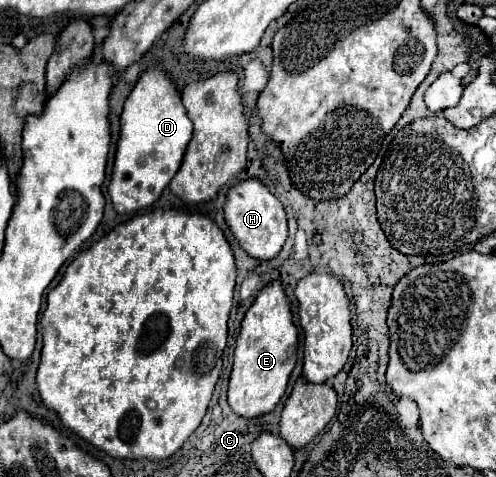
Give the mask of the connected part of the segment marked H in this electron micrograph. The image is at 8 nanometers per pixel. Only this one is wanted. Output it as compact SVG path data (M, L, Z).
M260 178L240 180L228 190L226 204L224 204L224 216L234 238L240 242L240 246L258 260L274 258L282 250L288 238L286 210L282 202L262 184Z

